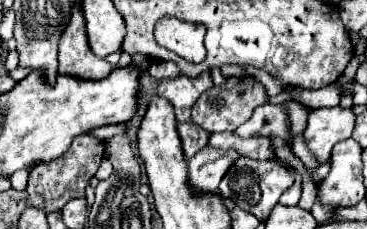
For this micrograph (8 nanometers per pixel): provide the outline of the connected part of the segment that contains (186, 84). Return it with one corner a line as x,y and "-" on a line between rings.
204,70
202,76
198,76
196,80
192,80
192,78
164,78
164,80
160,80
158,94
172,102
178,122
188,122
192,104
210,86
212,86
210,70

